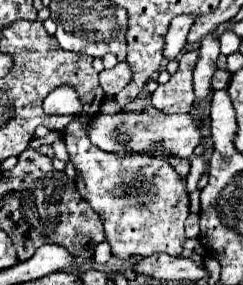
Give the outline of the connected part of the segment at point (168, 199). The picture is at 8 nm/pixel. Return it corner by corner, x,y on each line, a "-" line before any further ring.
78,120
68,124
64,144
70,154
70,162
78,172
76,188
100,216
112,256
126,260
130,256
180,256
184,252
184,220
190,214
186,180
182,180
164,158
152,158
146,154
118,156
112,152
102,152
88,142
86,124

